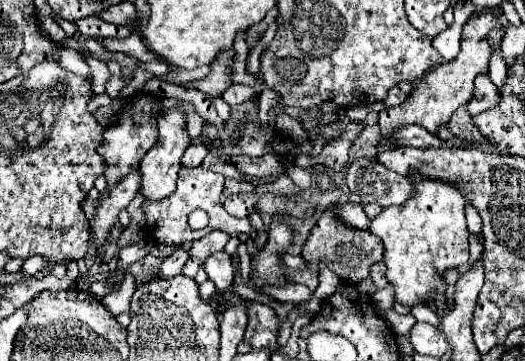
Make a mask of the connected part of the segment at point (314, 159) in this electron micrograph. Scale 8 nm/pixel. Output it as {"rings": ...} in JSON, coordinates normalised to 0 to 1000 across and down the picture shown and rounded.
{"rings":[[[665,338],[661,355],[650,366],[646,382],[627,388],[608,432],[562,435],[560,454],[570,465],[583,468],[600,454],[611,454],[627,471],[650,476],[661,460],[665,443],[665,410],[672,404],[672,393],[684,382],[688,371],[688,338]]]}

